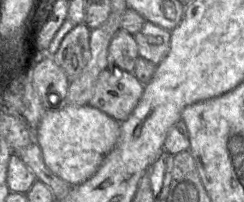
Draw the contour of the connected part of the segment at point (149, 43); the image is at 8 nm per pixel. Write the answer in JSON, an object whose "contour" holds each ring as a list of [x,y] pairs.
{"contour":[[[146,21],[142,29],[134,35],[139,56],[158,65],[170,49],[171,31]]]}

